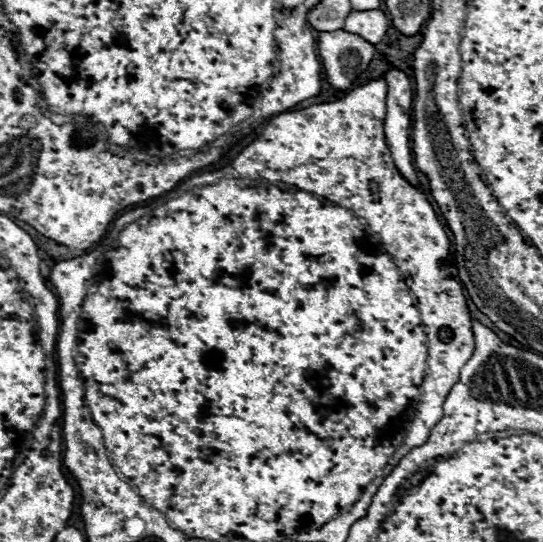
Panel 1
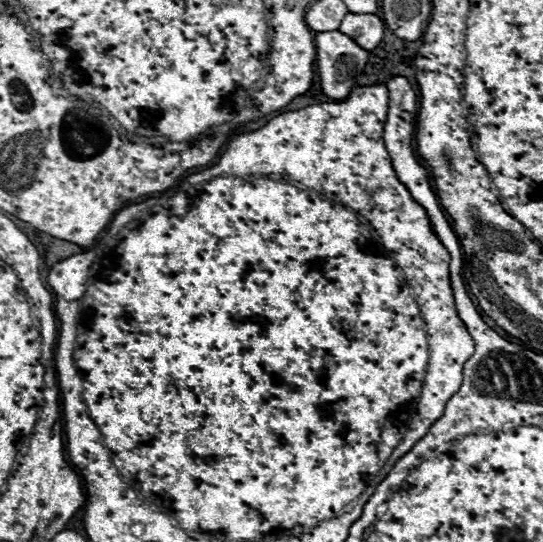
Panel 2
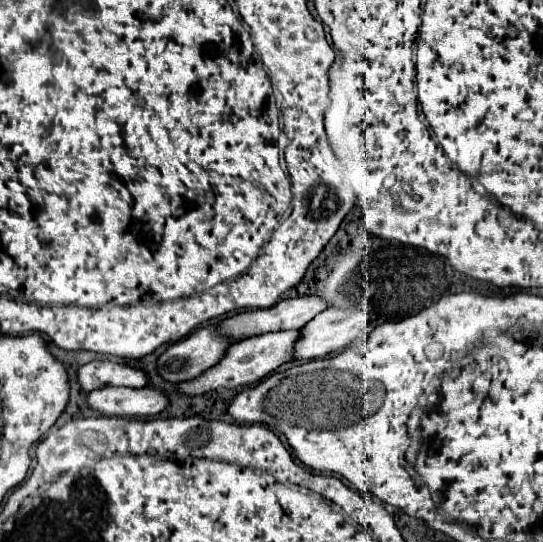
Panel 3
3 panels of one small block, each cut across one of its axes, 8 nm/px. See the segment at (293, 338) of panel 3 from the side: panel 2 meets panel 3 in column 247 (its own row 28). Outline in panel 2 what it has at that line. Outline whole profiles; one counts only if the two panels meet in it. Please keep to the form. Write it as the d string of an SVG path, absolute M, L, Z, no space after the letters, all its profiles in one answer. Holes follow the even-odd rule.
M346 14L338 30L354 38L362 48L374 50L384 36L386 24L376 14Z

